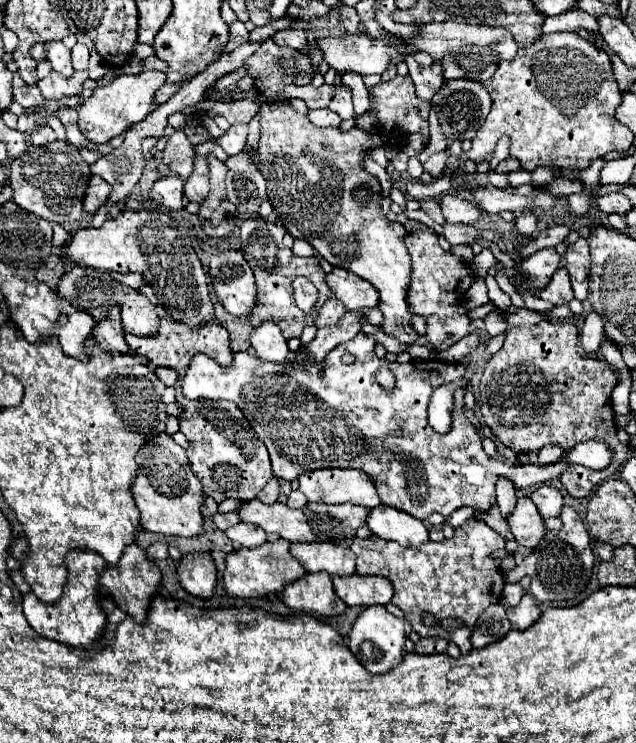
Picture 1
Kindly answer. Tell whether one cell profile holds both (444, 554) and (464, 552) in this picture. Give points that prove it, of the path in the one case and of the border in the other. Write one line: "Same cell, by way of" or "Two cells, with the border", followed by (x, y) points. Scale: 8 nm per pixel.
Same cell, by way of (454, 551)

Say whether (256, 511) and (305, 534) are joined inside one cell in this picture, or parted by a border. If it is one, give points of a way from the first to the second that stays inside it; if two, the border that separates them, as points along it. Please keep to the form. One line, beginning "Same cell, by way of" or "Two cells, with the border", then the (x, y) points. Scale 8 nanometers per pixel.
Same cell, by way of (281, 517)

